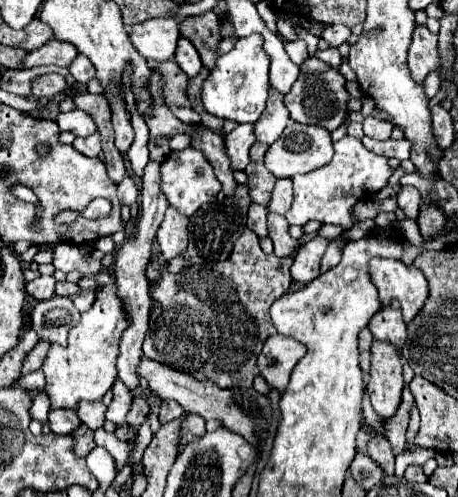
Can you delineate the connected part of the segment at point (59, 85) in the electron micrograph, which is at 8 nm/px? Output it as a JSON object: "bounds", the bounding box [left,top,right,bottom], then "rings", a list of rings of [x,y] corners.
{"bounds":[33,73,67,99],"rings":[[[57,73],[41,75],[39,79],[33,81],[33,95],[35,95],[35,97],[53,99],[53,97],[61,95],[65,89],[67,89],[65,77],[63,77],[63,75],[57,75]]]}

